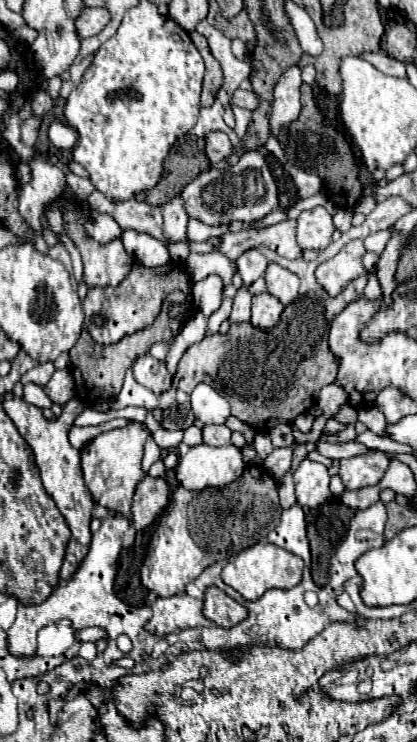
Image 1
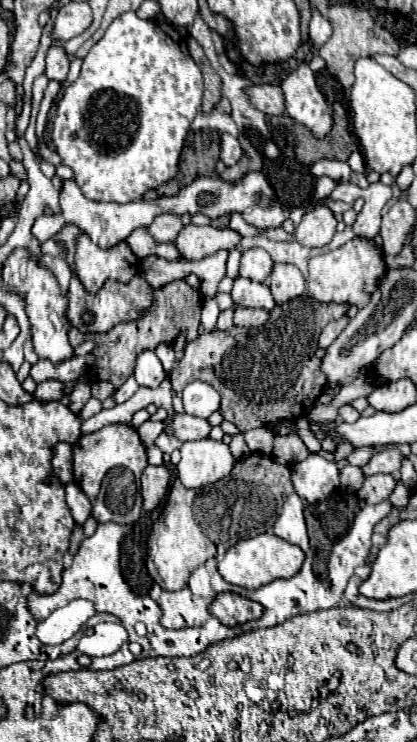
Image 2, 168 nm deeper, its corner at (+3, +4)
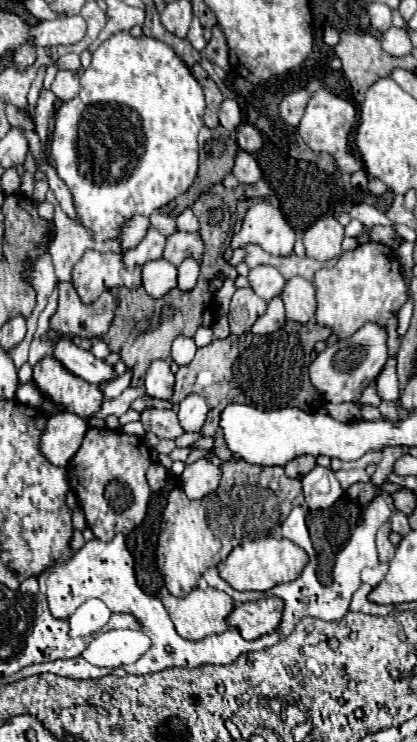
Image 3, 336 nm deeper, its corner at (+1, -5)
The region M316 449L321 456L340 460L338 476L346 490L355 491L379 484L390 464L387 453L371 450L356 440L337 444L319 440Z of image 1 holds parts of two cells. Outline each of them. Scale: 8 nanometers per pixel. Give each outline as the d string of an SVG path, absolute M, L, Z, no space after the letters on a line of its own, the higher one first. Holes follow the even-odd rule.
M319 440L316 443L316 453L330 459L350 459L358 455L364 455L372 451L360 441L349 441L349 443L328 443L325 440Z
M372 450L364 455L340 460L338 476L343 480L346 490L364 489L379 484L389 464L387 453Z

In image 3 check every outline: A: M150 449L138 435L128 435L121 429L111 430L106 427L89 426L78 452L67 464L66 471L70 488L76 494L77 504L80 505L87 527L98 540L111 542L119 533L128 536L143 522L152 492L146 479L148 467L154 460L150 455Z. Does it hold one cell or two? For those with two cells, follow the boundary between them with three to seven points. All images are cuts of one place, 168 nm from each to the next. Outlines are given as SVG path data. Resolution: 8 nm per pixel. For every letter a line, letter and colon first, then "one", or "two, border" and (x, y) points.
A: one

